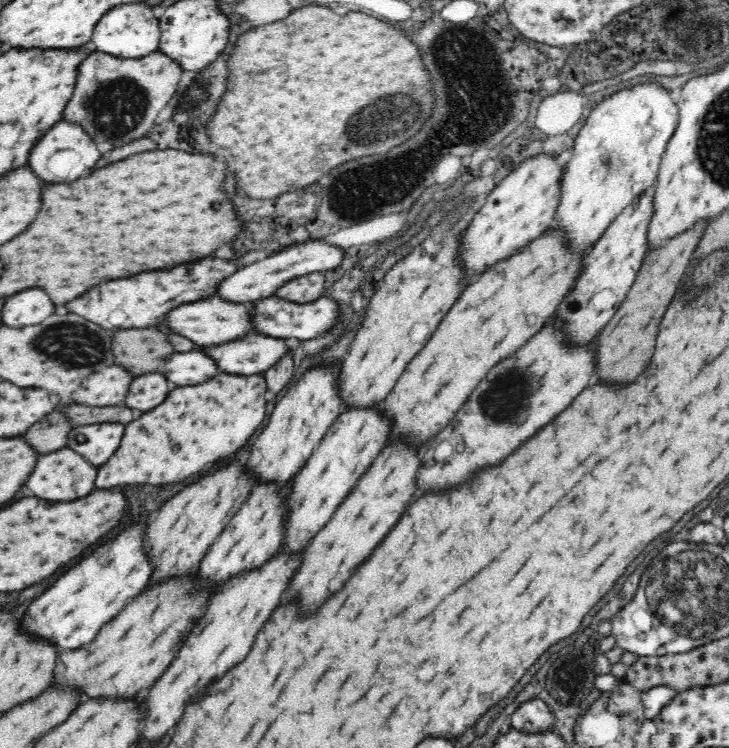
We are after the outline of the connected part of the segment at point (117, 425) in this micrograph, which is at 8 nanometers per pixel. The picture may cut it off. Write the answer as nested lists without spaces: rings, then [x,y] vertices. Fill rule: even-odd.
[[[104,422],[74,427],[68,434],[66,447],[84,456],[90,464],[100,466],[120,446],[124,426],[126,425],[120,422]]]

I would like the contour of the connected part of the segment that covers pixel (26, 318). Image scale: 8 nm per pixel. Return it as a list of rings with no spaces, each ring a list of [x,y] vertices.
[[[40,288],[22,290],[6,300],[2,308],[2,325],[22,329],[34,326],[54,314],[54,304],[50,304],[48,296]]]

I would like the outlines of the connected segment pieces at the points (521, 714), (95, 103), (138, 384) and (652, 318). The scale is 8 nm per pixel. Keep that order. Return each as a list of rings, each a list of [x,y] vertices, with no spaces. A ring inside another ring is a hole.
[[[528,700],[512,714],[512,726],[520,731],[542,732],[553,729],[554,715],[542,700]]]
[[[94,49],[77,66],[73,95],[64,107],[63,120],[82,122],[96,144],[108,142],[114,148],[130,144],[148,134],[158,114],[169,106],[178,93],[182,69],[163,52],[156,50],[142,58],[116,58]]]
[[[162,374],[140,375],[132,379],[123,404],[140,412],[148,412],[150,408],[156,408],[168,392],[170,384]]]
[[[698,220],[687,231],[669,238],[664,245],[647,253],[626,299],[622,301],[612,320],[595,338],[594,349],[597,356],[595,364],[598,362],[596,366],[598,378],[612,384],[626,384],[634,382],[644,372],[654,352],[662,316],[668,310],[668,304],[672,302],[686,268],[690,266],[694,250],[709,221]]]

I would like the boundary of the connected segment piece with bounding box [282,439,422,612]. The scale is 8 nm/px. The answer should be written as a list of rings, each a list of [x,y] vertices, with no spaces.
[[[394,439],[385,445],[338,506],[328,524],[316,533],[303,550],[302,564],[288,582],[288,588],[282,594],[282,602],[296,598],[300,600],[304,612],[312,612],[314,608],[318,608],[318,604],[322,604],[334,592],[338,592],[338,588],[342,588],[348,576],[356,572],[362,560],[366,560],[370,552],[394,528],[404,512],[404,506],[416,492],[416,474],[422,466],[418,454],[420,448],[410,444],[408,439]]]

